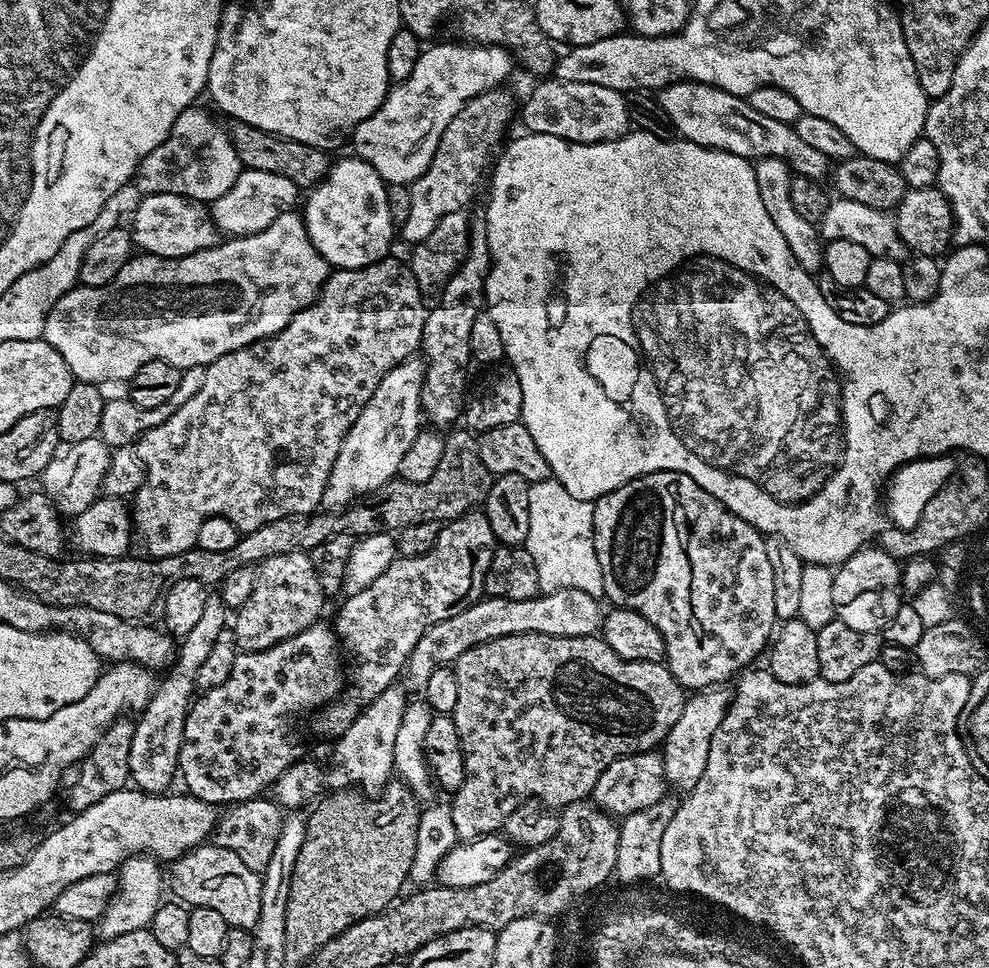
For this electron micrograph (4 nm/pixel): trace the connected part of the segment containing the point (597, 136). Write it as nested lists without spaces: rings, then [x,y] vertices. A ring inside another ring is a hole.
[[[544,78],[537,84],[540,85],[524,104],[524,124],[528,132],[554,134],[554,138],[579,144],[597,144],[616,140],[630,131],[625,93],[594,82],[566,82],[555,78]]]

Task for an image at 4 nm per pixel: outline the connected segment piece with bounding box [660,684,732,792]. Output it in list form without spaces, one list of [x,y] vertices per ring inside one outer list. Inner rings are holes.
[[[712,685],[709,688],[693,691],[684,701],[682,717],[678,718],[664,740],[660,753],[663,769],[669,785],[681,792],[689,792],[697,785],[698,779],[706,768],[710,742],[714,732],[721,725],[731,700],[731,689],[727,685]],[[728,688],[728,689],[727,689]]]

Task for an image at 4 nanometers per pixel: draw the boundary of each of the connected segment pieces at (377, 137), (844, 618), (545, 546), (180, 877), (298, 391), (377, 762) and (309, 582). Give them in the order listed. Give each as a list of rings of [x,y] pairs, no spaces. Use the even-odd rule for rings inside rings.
[[[455,43],[425,47],[418,62],[414,62],[414,70],[410,70],[410,78],[400,84],[392,84],[382,106],[378,106],[375,114],[363,120],[351,134],[350,144],[356,147],[353,148],[355,155],[374,166],[374,170],[378,170],[387,185],[413,184],[430,166],[434,150],[438,150],[442,130],[450,126],[450,118],[454,118],[454,114],[458,114],[458,110],[462,110],[462,106],[470,102],[470,98],[489,92],[491,88],[501,87],[505,83],[504,79],[512,72],[512,64],[514,68],[514,57],[505,48],[489,44]]]
[[[865,546],[834,571],[836,619],[853,630],[883,633],[902,605],[901,561],[879,546]],[[873,547],[873,548],[872,548]]]
[[[555,478],[533,480],[528,486],[530,530],[523,547],[534,558],[541,593],[558,590],[582,590],[585,594],[604,596],[604,579],[598,554],[594,550],[594,503],[574,498]]]
[[[214,842],[199,844],[190,849],[185,856],[171,861],[172,873],[167,873],[166,884],[172,887],[177,901],[192,908],[218,910],[226,918],[229,928],[255,929],[262,910],[261,873],[250,870],[234,850],[226,850]]]
[[[385,258],[378,262],[374,262],[370,266],[362,266],[361,268],[342,268],[333,271],[329,275],[328,280],[322,286],[320,295],[316,297],[310,306],[306,306],[298,314],[294,314],[294,318],[290,318],[290,322],[278,334],[274,334],[269,340],[259,340],[245,348],[234,350],[230,354],[226,354],[222,358],[218,358],[213,364],[204,368],[204,381],[202,387],[198,389],[198,394],[194,394],[194,398],[189,398],[185,404],[178,406],[178,410],[174,414],[170,414],[170,418],[166,418],[166,422],[162,422],[162,426],[151,428],[141,434],[135,450],[140,456],[140,462],[144,464],[144,481],[140,489],[135,492],[134,499],[130,504],[130,515],[134,525],[135,535],[144,543],[144,548],[149,557],[169,556],[170,554],[178,554],[184,552],[188,548],[196,547],[196,530],[197,525],[192,524],[192,512],[196,518],[206,516],[221,516],[222,518],[230,518],[230,522],[234,522],[234,526],[240,533],[253,532],[258,530],[258,526],[266,526],[266,522],[278,522],[278,518],[286,518],[287,516],[306,516],[315,513],[321,507],[320,499],[328,485],[330,478],[330,470],[334,470],[334,458],[338,458],[338,446],[342,446],[342,438],[346,438],[346,434],[350,430],[350,426],[354,426],[354,418],[358,418],[358,414],[362,414],[362,406],[366,406],[366,402],[370,402],[370,394],[374,394],[374,390],[378,390],[378,382],[382,382],[382,378],[386,378],[386,374],[390,374],[390,370],[394,370],[394,366],[398,366],[404,360],[413,359],[417,355],[418,349],[421,347],[424,339],[424,317],[426,315],[426,297],[420,292],[418,282],[414,278],[411,267],[407,263],[404,264],[400,260],[392,260],[393,258]]]
[[[399,683],[392,684],[368,705],[365,705],[354,722],[335,741],[330,768],[324,776],[330,788],[359,788],[362,792],[376,796],[386,787],[393,775],[394,745],[402,716],[410,698],[407,689]]]
[[[309,553],[278,554],[265,560],[256,574],[254,594],[250,594],[246,606],[235,613],[235,647],[240,652],[261,652],[283,640],[294,638],[321,619],[324,601],[326,595]]]

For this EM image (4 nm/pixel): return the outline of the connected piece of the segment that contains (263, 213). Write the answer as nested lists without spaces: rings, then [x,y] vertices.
[[[244,168],[240,177],[234,182],[234,186],[230,186],[230,190],[222,194],[222,198],[211,201],[211,220],[228,238],[258,234],[266,230],[266,226],[270,226],[274,218],[291,212],[297,207],[296,195],[298,195],[297,186],[294,182],[290,182],[290,178],[282,174],[270,174],[266,170]]]

